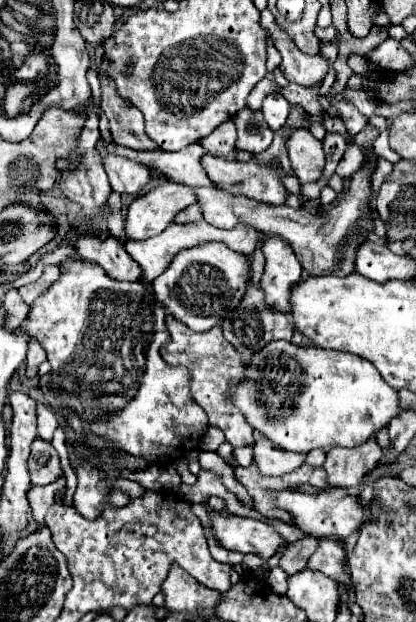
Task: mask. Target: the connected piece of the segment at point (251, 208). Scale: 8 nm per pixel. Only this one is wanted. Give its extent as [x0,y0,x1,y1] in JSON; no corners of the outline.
[197,145,379,277]

